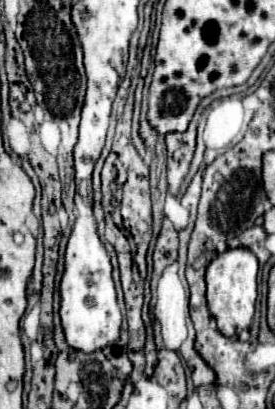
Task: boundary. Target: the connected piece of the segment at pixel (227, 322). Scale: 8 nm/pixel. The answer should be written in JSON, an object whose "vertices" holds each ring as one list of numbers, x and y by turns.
{"vertices":[[229,248,207,266,205,278,209,310,217,320,217,328,221,330,221,334,235,336,239,330,249,328,257,302,257,272,259,262,249,248]]}

